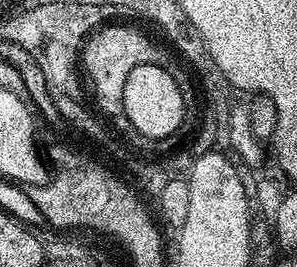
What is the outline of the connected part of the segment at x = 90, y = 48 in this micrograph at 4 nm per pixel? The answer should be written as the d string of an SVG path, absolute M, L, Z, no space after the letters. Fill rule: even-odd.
M104 24L88 35L82 47L82 74L92 85L92 94L96 97L96 106L108 118L120 118L124 112L122 92L126 92L126 76L134 72L142 64L154 64L166 68L170 76L180 86L185 96L197 93L198 86L192 83L193 75L189 67L171 49L159 46L152 38L147 38L140 30L132 26L116 26L118 24ZM88 77L88 80L87 80ZM192 77L192 78L191 78Z

